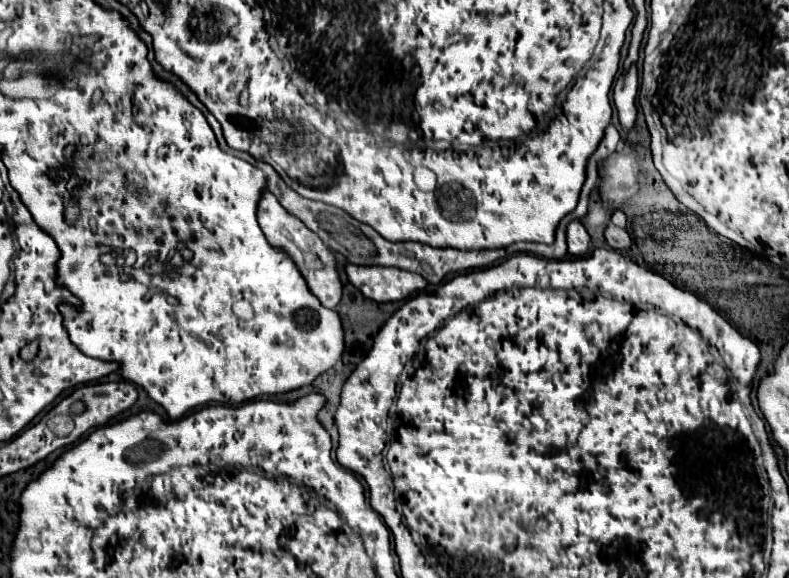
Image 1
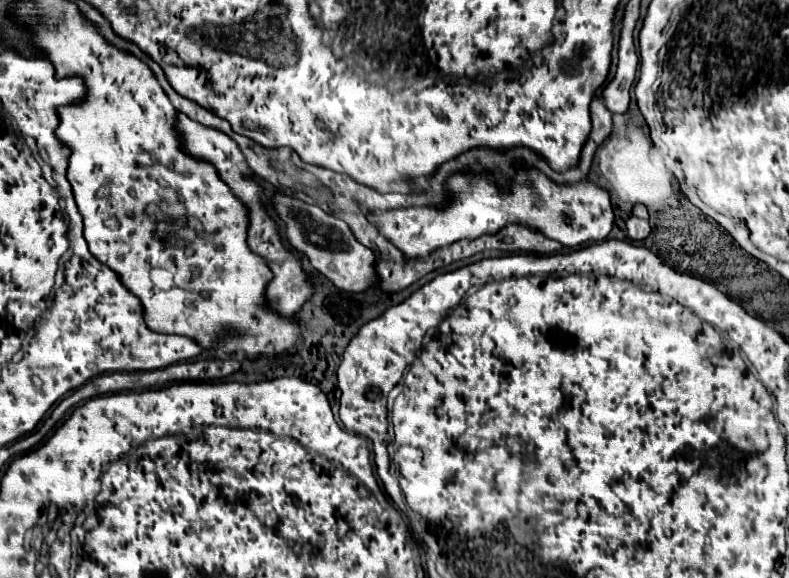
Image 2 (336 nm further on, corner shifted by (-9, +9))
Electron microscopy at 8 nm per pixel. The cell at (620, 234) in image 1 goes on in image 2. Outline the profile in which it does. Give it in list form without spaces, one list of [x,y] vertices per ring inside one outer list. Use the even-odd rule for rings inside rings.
[[[634,215],[626,221],[626,229],[628,229],[628,237],[634,239],[634,241],[642,241],[642,239],[646,239],[648,233],[650,233],[648,221],[638,219],[638,217],[634,217]]]

